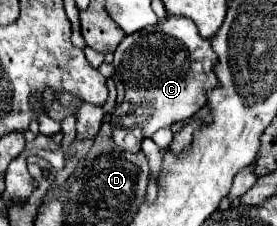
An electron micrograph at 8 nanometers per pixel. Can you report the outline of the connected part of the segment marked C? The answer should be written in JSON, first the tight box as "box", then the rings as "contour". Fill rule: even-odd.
{"box":[111,17,219,153],"contour":[[[167,17],[167,21],[157,27],[147,27],[143,31],[123,37],[119,47],[115,49],[115,59],[113,59],[115,73],[125,89],[123,103],[117,105],[111,119],[113,143],[119,145],[123,151],[137,153],[141,151],[141,141],[145,137],[151,137],[155,131],[169,127],[177,121],[191,119],[207,103],[207,91],[219,85],[219,79],[215,75],[215,65],[217,65],[217,55],[209,39],[203,39],[197,27],[193,25],[193,21],[185,17]]]}

